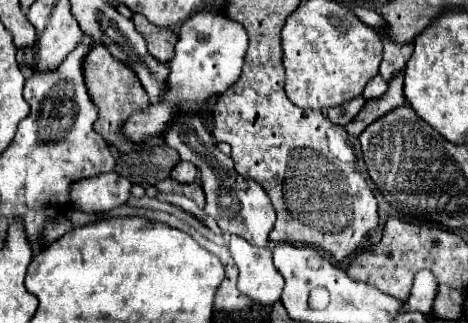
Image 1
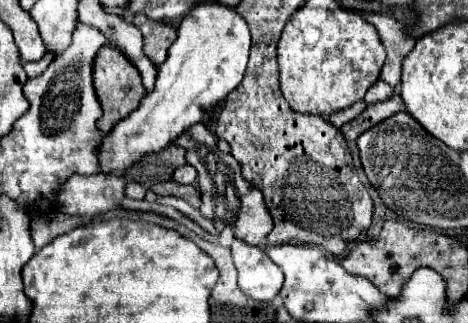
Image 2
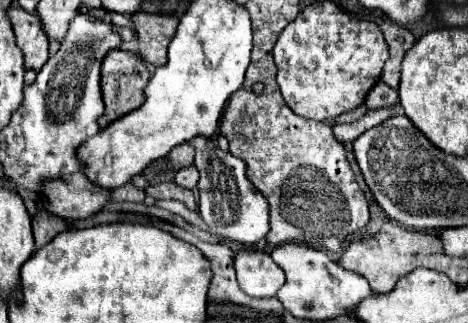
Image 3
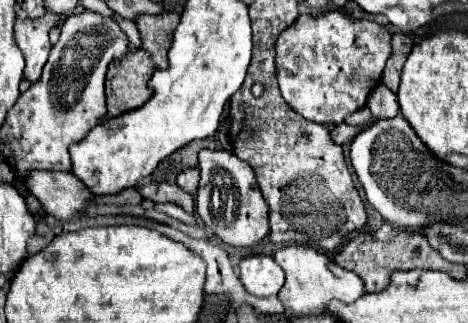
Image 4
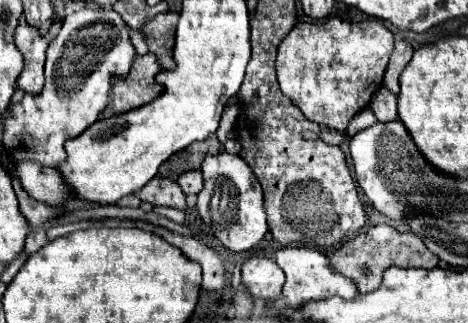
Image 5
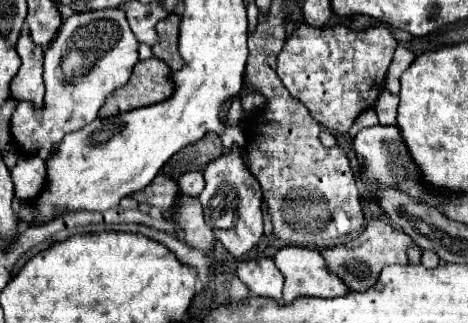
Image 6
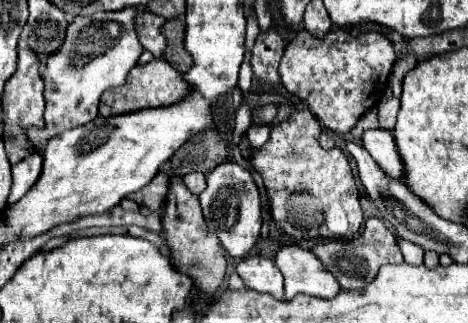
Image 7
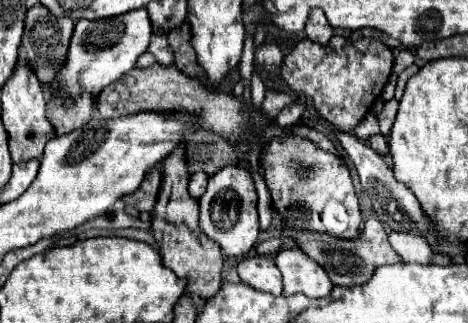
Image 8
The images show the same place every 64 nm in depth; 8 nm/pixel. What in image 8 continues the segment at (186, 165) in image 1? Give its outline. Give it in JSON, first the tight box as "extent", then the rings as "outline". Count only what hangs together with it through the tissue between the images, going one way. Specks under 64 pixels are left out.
{"extent":[188,172,208,198],"outline":[[[194,172],[190,176],[190,182],[188,182],[188,190],[194,198],[200,198],[204,192],[206,192],[206,184],[208,184],[208,176],[204,172]]]}

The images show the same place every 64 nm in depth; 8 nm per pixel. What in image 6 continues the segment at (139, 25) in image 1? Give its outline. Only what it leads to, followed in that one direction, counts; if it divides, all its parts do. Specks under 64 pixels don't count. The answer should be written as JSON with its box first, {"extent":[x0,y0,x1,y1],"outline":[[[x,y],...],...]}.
{"extent":[152,14,182,72],"outline":[[[168,14],[164,20],[156,24],[156,34],[158,34],[158,44],[152,46],[152,52],[156,58],[164,60],[174,72],[182,68],[182,58],[178,56],[178,24],[180,16]]]}

